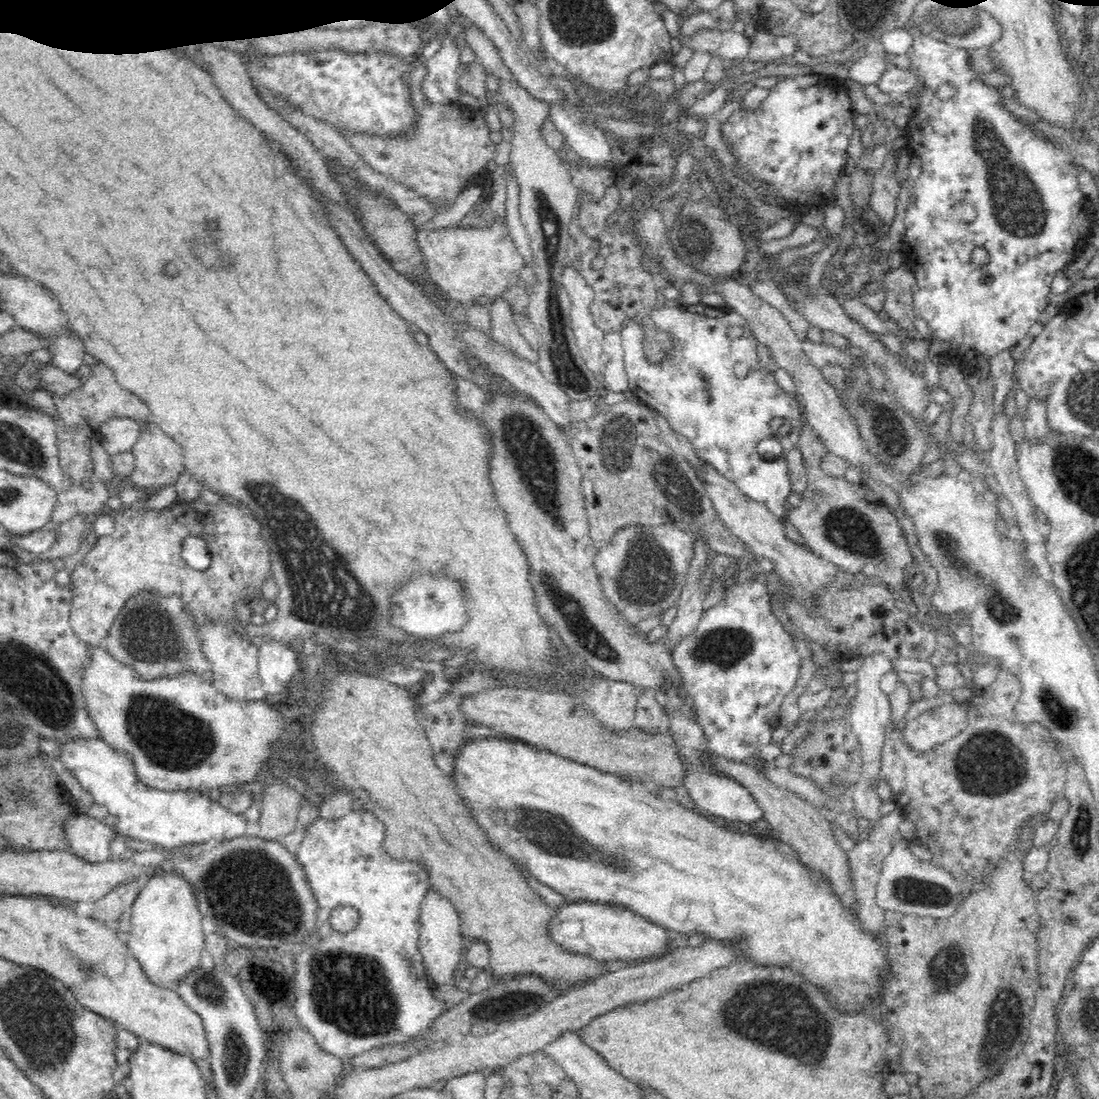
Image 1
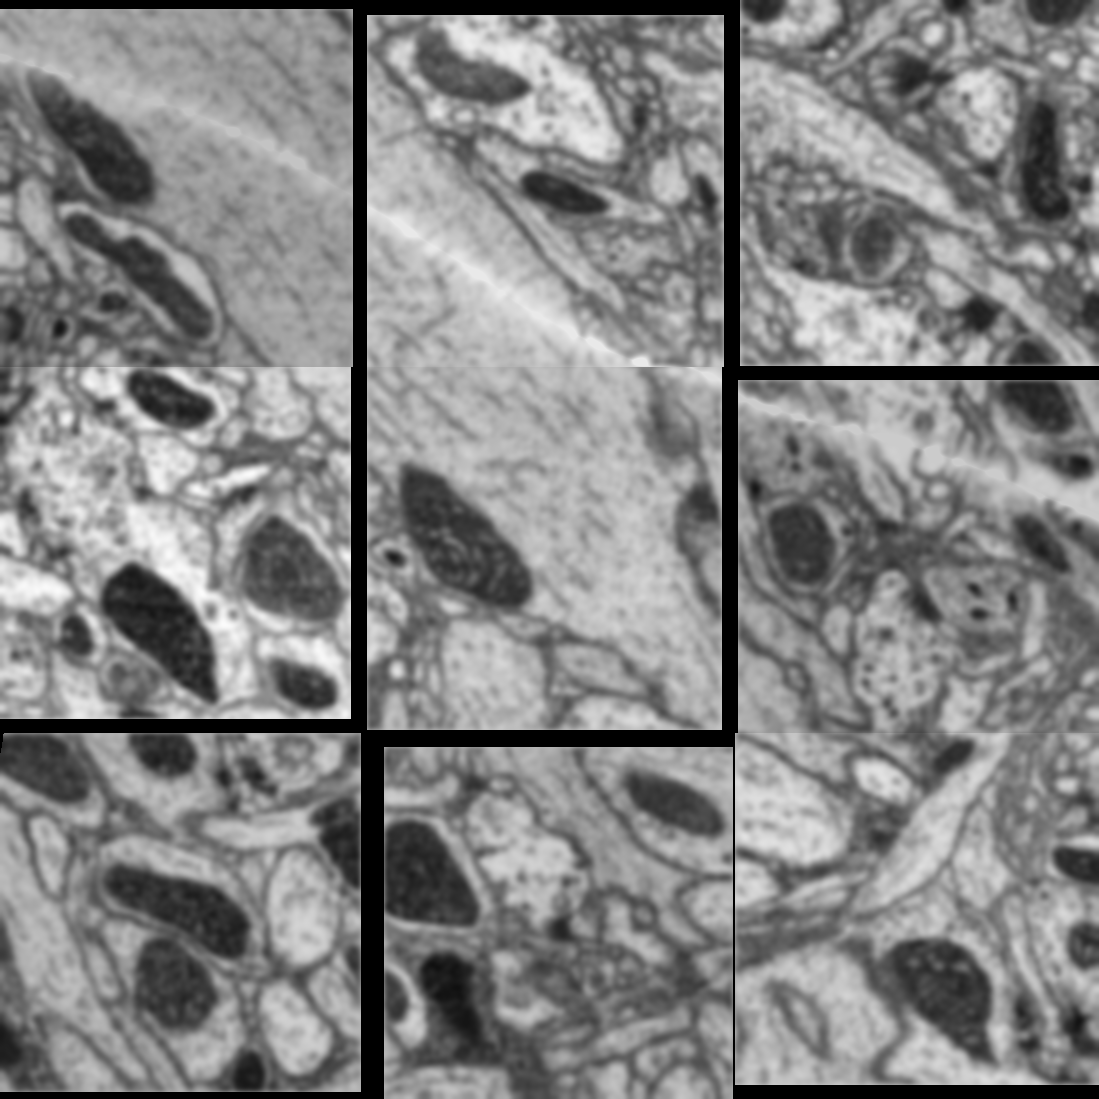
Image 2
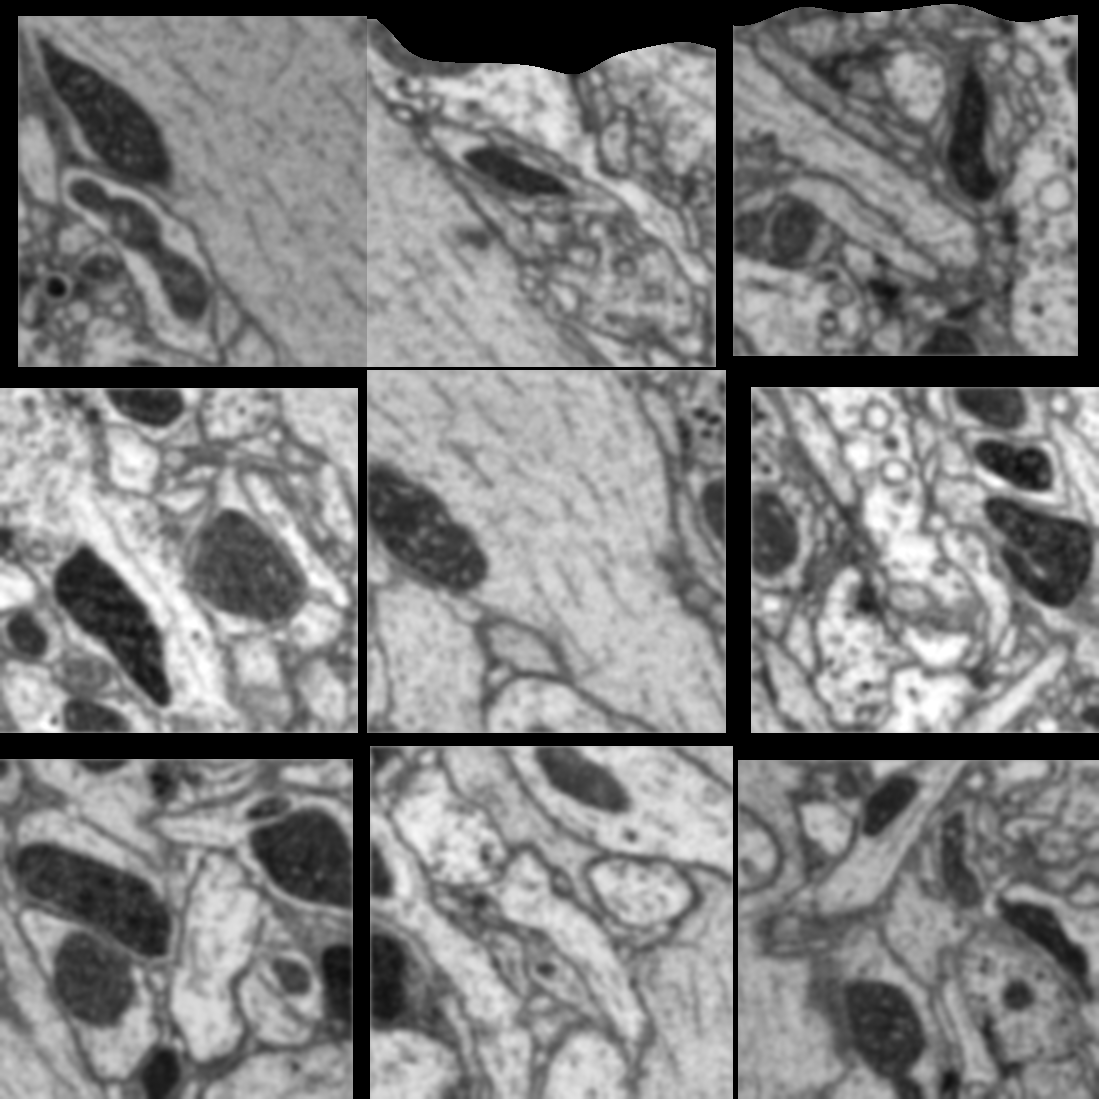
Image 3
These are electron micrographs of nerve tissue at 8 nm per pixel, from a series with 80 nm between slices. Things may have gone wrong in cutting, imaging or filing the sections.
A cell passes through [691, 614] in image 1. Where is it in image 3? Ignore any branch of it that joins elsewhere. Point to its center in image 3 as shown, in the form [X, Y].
[799, 641]

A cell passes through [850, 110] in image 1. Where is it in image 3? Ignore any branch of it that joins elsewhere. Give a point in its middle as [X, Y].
[916, 86]

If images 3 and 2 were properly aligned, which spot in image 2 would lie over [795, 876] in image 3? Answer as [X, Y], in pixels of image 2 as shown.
[860, 842]

